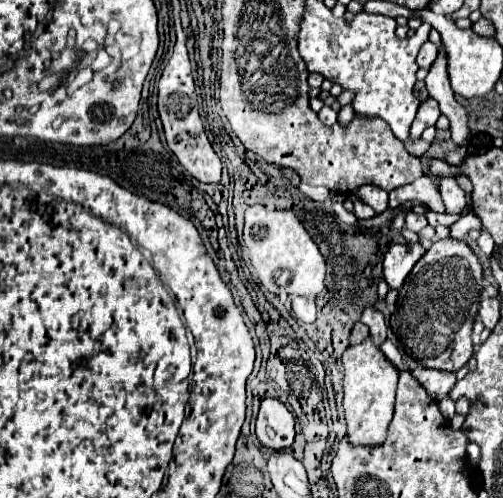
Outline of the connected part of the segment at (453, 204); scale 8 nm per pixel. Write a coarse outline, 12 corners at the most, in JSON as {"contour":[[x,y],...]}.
{"contour":[[456,175],[440,181],[446,213],[460,213],[466,197]]}

